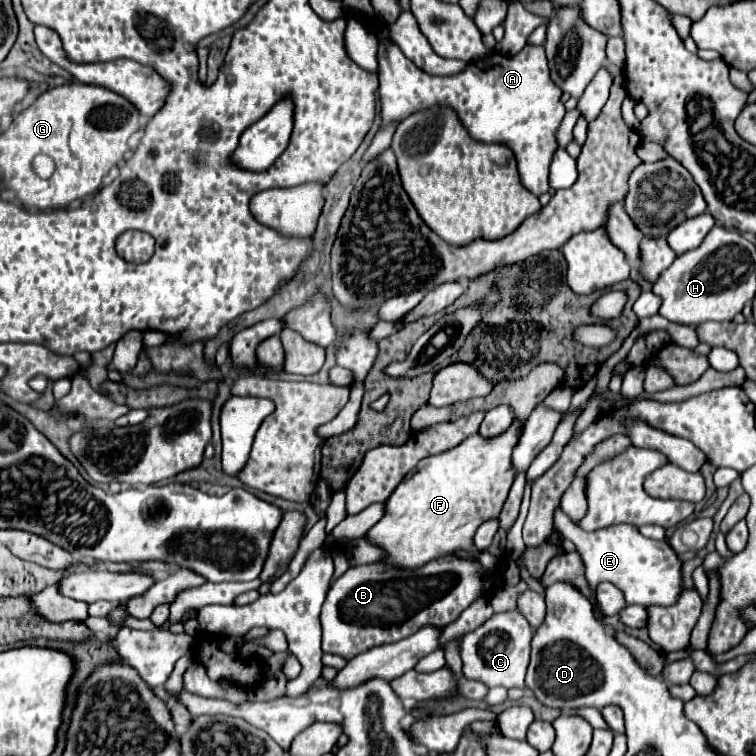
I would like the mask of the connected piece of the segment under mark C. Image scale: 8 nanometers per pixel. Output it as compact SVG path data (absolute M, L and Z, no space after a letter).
M518 610L494 614L490 620L486 620L484 626L466 634L460 642L460 658L464 662L464 676L470 680L482 682L488 688L494 688L494 686L524 688L532 634L534 632L528 620Z

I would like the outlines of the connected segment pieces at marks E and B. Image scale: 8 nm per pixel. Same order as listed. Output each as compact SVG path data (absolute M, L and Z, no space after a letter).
M556 510L554 524L560 534L570 540L580 552L586 564L586 580L590 582L592 590L595 591L600 582L612 582L624 592L628 604L672 606L674 602L678 602L678 594L682 594L684 590L682 562L664 540L648 540L632 524L618 524L596 532L584 532L582 528L574 526L562 510Z
M444 556L438 560L430 560L430 562L426 562L426 566L420 566L414 570L400 570L400 568L384 564L384 562L352 566L346 570L346 574L342 574L332 584L332 588L328 590L326 602L322 606L322 616L320 616L322 650L350 660L350 658L358 656L360 652L366 652L374 646L408 638L410 634L418 632L422 626L444 628L450 622L454 622L476 598L486 596L490 600L492 594L500 586L502 586L502 576L498 570L488 572L480 562L460 560L456 556Z

